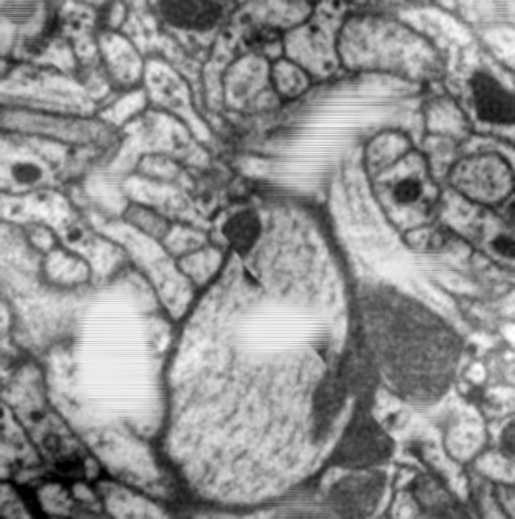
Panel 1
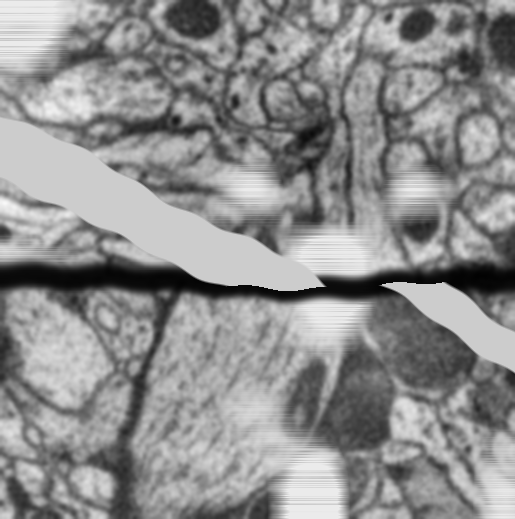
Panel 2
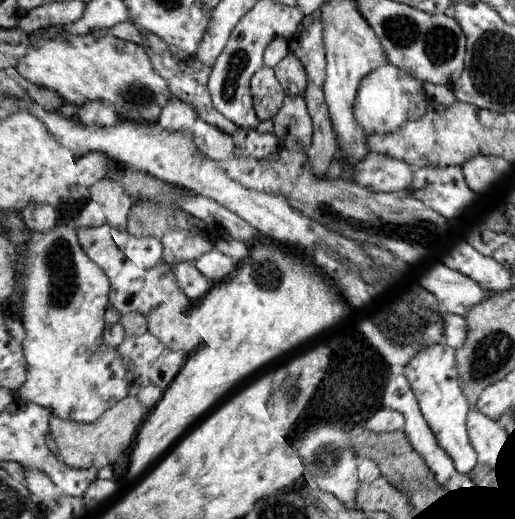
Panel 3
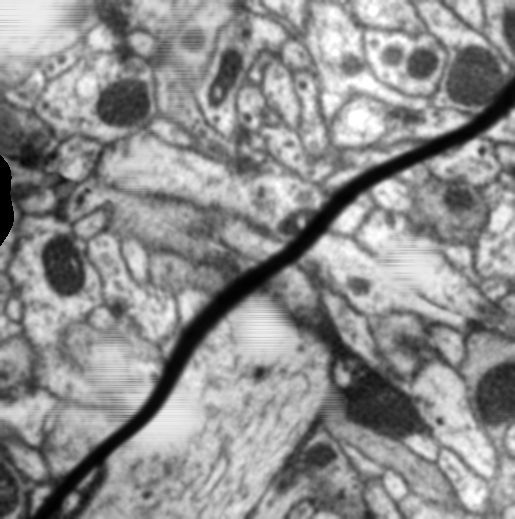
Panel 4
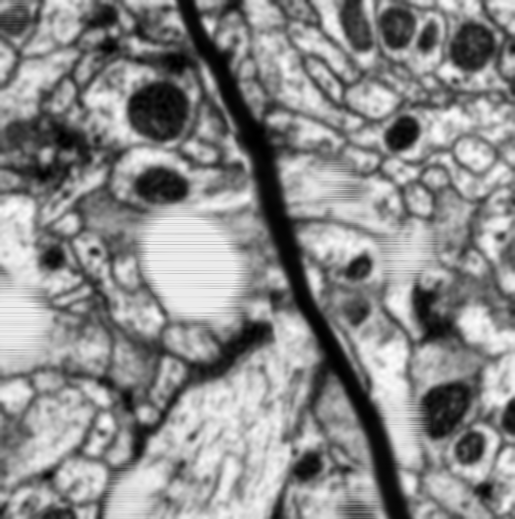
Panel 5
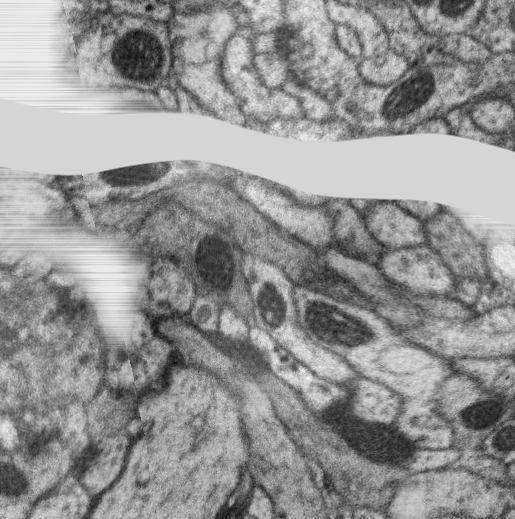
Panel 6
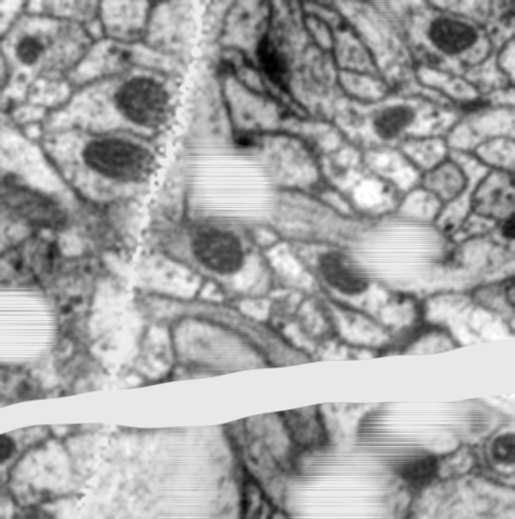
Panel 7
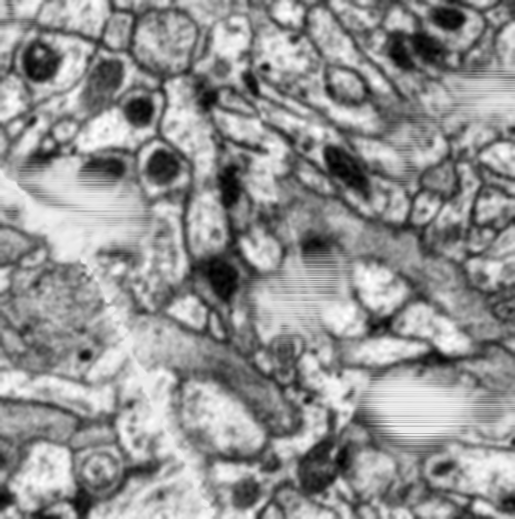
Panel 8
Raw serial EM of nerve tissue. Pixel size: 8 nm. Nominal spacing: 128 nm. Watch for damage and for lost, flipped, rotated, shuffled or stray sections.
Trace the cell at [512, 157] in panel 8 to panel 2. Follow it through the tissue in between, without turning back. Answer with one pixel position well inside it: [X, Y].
[477, 141]

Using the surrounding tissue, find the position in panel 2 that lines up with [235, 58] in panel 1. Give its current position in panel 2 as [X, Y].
[262, 78]

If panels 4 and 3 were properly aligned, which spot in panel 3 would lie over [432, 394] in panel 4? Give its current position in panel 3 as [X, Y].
[413, 362]

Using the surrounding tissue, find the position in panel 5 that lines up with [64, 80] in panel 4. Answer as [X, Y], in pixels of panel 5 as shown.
[92, 79]

